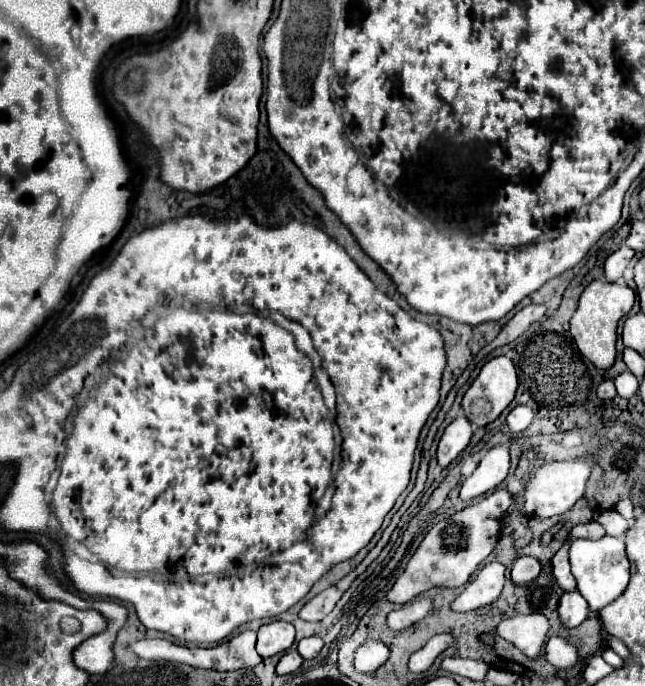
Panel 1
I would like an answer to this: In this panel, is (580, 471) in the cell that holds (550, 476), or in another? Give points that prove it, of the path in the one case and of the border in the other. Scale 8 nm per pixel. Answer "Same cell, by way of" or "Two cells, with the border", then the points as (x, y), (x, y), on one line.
Same cell, by way of (565, 476)

